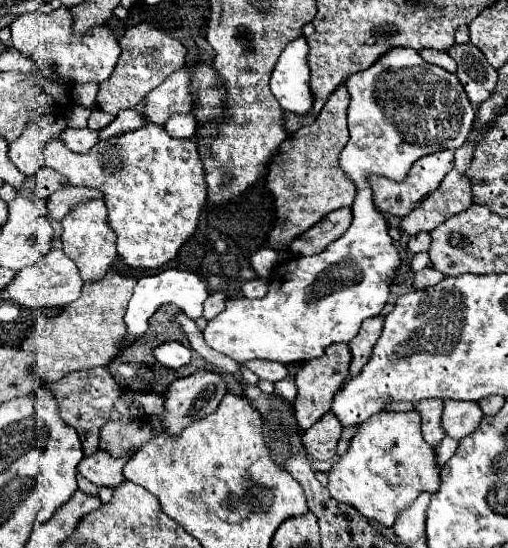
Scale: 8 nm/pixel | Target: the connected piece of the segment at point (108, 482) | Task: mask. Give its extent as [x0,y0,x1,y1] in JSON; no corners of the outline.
[79,451,127,487]

